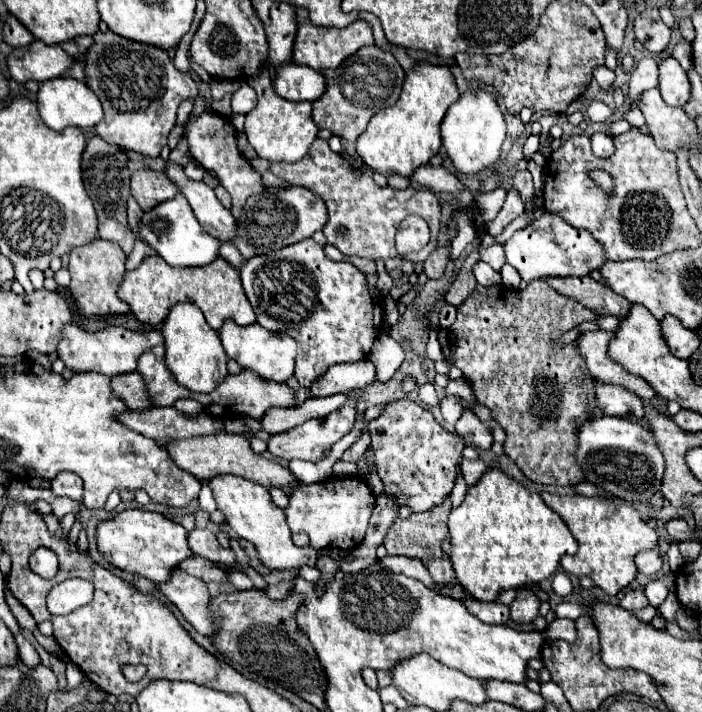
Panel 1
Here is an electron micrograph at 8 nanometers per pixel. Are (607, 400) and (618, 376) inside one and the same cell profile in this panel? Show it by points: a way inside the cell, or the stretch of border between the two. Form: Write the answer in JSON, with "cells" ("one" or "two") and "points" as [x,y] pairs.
{"cells":"two","points":[[595,382],[611,384],[614,386],[621,386],[627,388],[628,390],[633,390],[640,398],[642,398],[642,400],[646,404]]}

